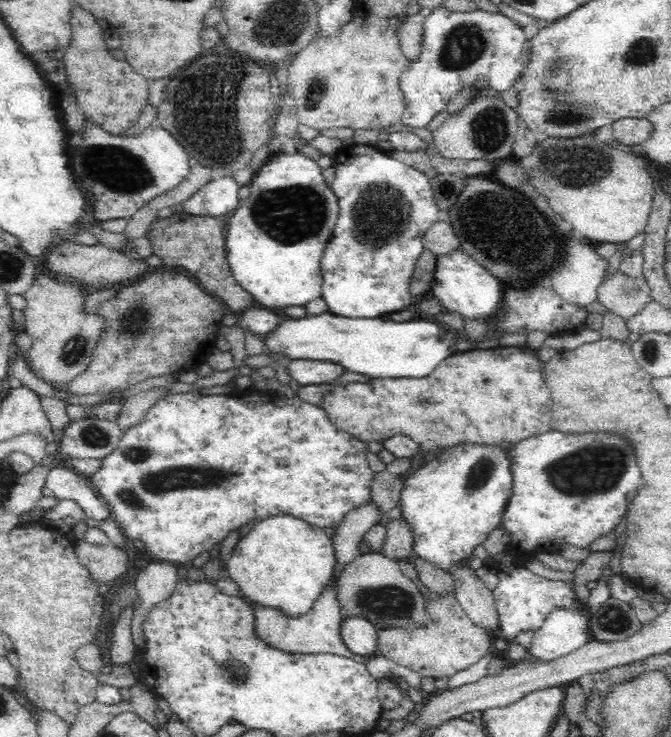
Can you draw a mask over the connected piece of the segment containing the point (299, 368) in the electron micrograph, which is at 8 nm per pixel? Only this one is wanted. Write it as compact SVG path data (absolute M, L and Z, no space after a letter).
M292 359L290 363L290 375L298 384L333 384L344 372L346 367L330 361Z

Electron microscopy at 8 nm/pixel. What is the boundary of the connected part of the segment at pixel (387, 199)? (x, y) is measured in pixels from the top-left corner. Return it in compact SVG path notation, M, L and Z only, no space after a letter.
M357 143L344 147L334 157L337 170L331 183L339 200L339 215L333 237L321 256L321 297L328 312L344 318L378 318L412 303L408 284L414 264L423 251L422 235L438 220L440 207L425 172L392 158L385 152Z

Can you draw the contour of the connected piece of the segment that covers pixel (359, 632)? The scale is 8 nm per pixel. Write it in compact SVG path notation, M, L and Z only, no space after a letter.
M346 614L341 620L342 639L354 656L366 656L377 651L377 629L365 614Z

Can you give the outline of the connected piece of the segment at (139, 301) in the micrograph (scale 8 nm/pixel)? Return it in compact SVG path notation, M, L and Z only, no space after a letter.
M167 271L152 273L143 281L122 288L111 299L108 299L101 304L101 314L105 314L105 316L109 318L109 327L108 330L104 332L104 336L100 338L100 342L98 342L96 346L90 365L81 374L78 374L78 377L75 377L70 381L65 381L64 383L52 383L54 390L56 390L58 394L62 392L62 394L68 394L68 396L84 396L84 394L108 393L116 389L124 390L130 388L130 386L134 386L134 384L138 384L149 378L166 374L168 375L169 373L179 373L186 368L196 369L196 366L206 362L207 356L211 354L211 351L215 350L216 340L218 336L218 324L220 324L223 316L222 307L220 307L220 304L216 300L214 300L210 293L208 293L204 289L201 290L198 285L192 282L192 280L188 279L188 277L183 276L182 274Z

